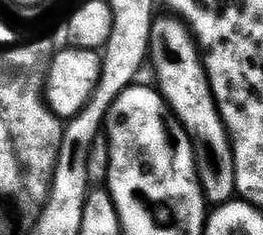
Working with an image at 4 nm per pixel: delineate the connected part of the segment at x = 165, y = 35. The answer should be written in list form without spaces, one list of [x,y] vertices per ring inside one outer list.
[[[159,19],[152,26],[150,35],[149,63],[154,64],[154,76],[156,87],[166,99],[166,105],[174,113],[176,119],[182,123],[183,128],[190,133],[191,137],[206,151],[206,156],[195,155],[194,164],[198,167],[198,181],[202,187],[202,193],[207,205],[217,206],[229,204],[235,199],[238,187],[236,186],[236,166],[234,165],[234,148],[230,145],[230,136],[226,132],[226,123],[222,121],[222,115],[218,113],[218,103],[214,101],[214,95],[210,89],[210,79],[206,77],[206,68],[200,57],[200,50],[189,28],[182,23],[181,19]]]

